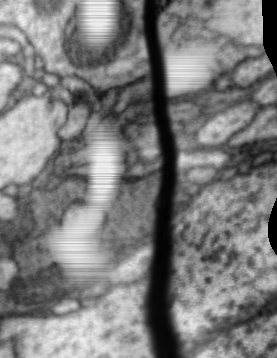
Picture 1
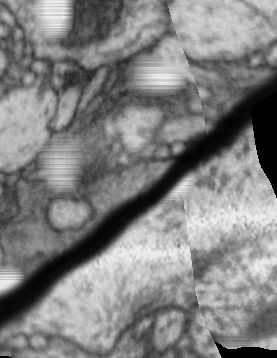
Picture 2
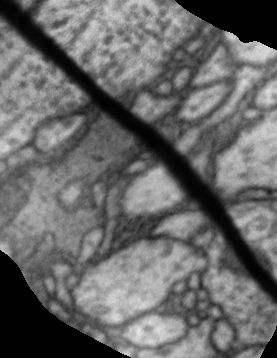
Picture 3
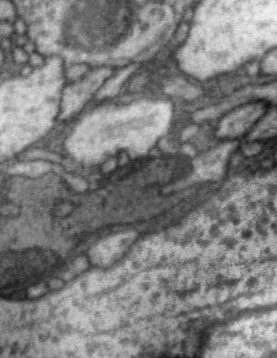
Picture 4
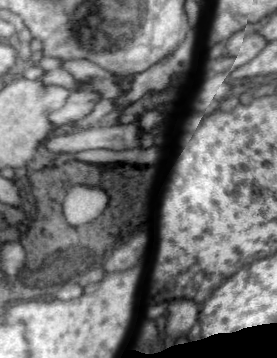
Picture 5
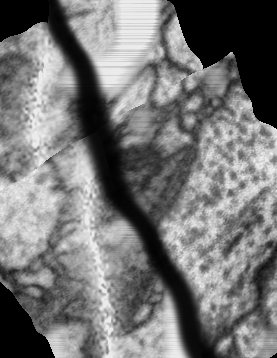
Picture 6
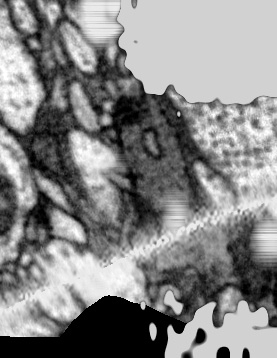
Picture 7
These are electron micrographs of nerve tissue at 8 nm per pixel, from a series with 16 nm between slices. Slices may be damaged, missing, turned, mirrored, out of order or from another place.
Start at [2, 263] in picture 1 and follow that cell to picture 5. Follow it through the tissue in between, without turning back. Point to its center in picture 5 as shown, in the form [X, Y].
[11, 260]

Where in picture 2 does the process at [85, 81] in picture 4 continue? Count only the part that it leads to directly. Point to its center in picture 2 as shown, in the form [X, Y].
[68, 98]

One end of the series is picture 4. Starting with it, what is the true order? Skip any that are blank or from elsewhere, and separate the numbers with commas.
4, 3, 6, 7, 2, 1, 5

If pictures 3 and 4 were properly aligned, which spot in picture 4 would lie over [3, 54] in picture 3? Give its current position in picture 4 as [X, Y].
[153, 332]

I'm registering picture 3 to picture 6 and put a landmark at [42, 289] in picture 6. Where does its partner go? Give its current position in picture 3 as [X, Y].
[50, 274]

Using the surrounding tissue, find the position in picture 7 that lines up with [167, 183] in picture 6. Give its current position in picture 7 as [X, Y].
[164, 114]

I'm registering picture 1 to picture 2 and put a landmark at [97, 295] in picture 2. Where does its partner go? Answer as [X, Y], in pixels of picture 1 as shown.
[144, 343]

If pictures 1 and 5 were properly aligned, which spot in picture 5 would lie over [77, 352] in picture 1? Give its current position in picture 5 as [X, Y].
[80, 338]

